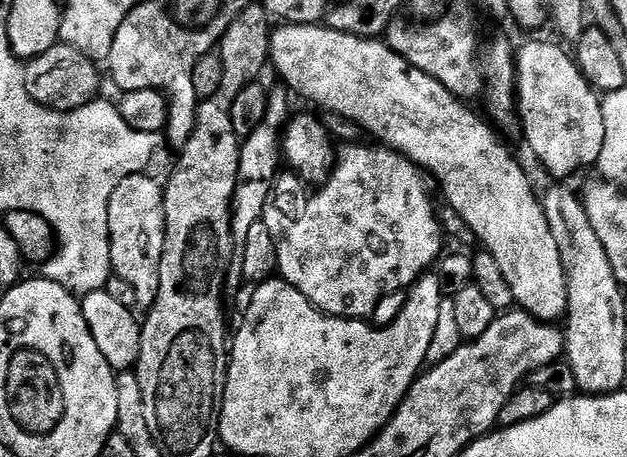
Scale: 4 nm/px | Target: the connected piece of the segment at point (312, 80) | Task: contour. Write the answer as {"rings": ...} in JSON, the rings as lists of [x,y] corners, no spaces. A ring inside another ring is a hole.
{"rings":[[[321,23],[278,24],[269,38],[269,56],[272,68],[277,68],[278,75],[286,81],[282,82],[296,96],[298,93],[299,96],[322,105],[322,110],[339,113],[346,120],[361,125],[370,138],[403,154],[408,161],[441,184],[447,205],[462,216],[474,238],[485,244],[482,245],[484,252],[495,255],[511,287],[514,302],[524,312],[530,313],[536,321],[550,323],[560,322],[566,316],[567,275],[564,274],[563,262],[559,257],[558,244],[547,225],[542,198],[533,194],[533,185],[529,182],[528,175],[521,170],[519,162],[513,161],[508,149],[501,145],[497,139],[498,134],[488,124],[485,126],[465,106],[468,104],[464,100],[448,93],[431,75],[404,61],[400,55],[389,49],[384,40],[347,35]]]}

